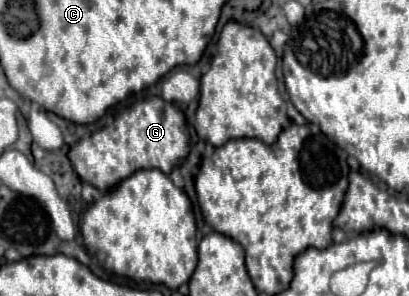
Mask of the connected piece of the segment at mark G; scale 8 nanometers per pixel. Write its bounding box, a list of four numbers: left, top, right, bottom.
[67,96,189,192]

